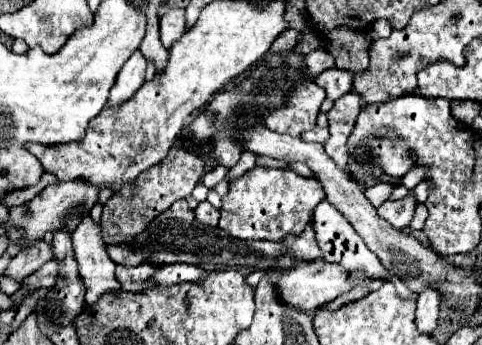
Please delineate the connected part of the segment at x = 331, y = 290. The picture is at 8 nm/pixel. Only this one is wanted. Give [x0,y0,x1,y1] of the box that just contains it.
[274,260,352,310]

